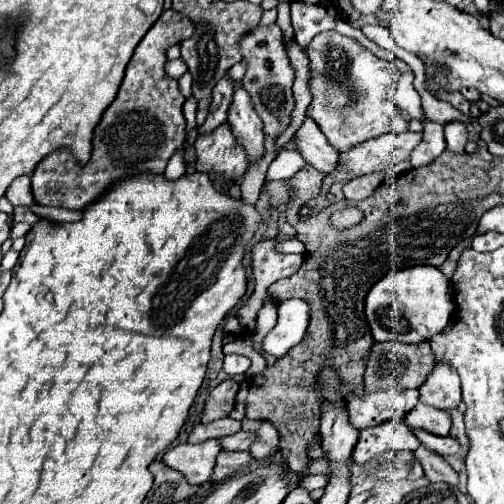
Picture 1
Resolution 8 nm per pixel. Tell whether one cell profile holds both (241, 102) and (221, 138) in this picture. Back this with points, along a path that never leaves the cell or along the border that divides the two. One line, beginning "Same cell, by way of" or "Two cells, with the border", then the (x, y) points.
Two cells, with the border (227, 122), (231, 125), (234, 135), (236, 135), (236, 137), (240, 140), (240, 143), (243, 144), (245, 150), (248, 152), (249, 165)

